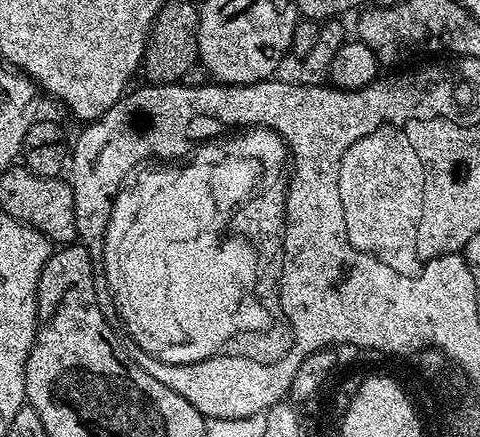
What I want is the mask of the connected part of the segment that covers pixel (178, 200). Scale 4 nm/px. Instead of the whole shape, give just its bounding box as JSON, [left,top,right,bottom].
[103,128,291,368]

